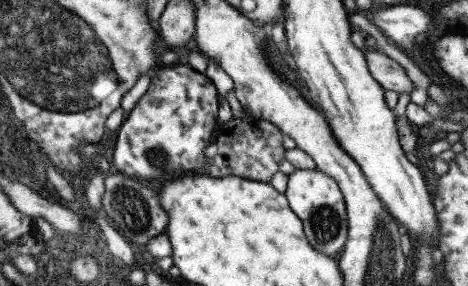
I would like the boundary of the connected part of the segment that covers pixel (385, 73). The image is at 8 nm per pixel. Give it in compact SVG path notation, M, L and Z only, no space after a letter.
M366 49L365 57L372 76L384 87L384 90L391 90L398 95L412 93L414 84L406 74L406 70L396 60L388 57L386 53L378 50Z

